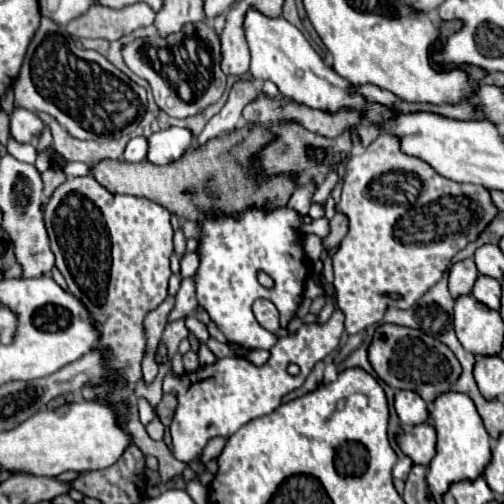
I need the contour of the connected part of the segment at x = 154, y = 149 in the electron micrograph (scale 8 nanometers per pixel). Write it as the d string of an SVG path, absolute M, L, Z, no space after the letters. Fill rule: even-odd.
M167 128L151 134L147 142L149 142L147 160L153 164L169 164L191 146L193 138L191 132L185 128Z

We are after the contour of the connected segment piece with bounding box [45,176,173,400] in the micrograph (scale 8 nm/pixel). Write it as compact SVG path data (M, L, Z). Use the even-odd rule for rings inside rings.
M79 176L79 178L67 178L55 192L53 196L49 198L49 202L45 204L45 226L47 226L47 232L49 232L49 238L51 238L51 250L57 258L57 268L59 272L63 274L63 278L67 280L67 286L69 286L69 292L89 310L91 314L91 320L95 320L95 326L99 328L99 344L97 344L97 350L103 350L103 364L109 372L121 376L119 378L103 378L103 384L95 384L95 386L83 386L81 388L81 394L85 400L93 400L95 396L99 398L105 398L105 394L113 392L117 386L135 386L139 380L141 380L141 360L145 358L145 350L147 350L147 332L145 332L145 316L155 310L165 298L167 298L167 282L169 282L169 276L171 276L171 268L169 268L169 258L173 254L173 226L171 226L171 214L167 208L159 206L157 202L151 202L147 198L139 198L139 196L129 196L129 194L111 194L109 190L105 190L99 182L95 182L93 176Z

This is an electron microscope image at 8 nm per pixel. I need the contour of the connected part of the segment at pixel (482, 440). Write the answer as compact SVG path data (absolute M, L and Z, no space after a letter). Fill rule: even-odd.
M443 392L439 394L431 408L429 416L433 418L433 426L437 432L437 454L433 456L427 470L427 484L435 494L445 494L453 482L473 480L481 476L483 468L491 460L489 434L483 430L483 420L475 410L475 404L463 392Z

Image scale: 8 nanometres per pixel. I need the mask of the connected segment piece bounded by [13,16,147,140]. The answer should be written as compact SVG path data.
M45 16L27 48L13 94L15 108L45 112L79 140L107 140L129 134L143 118L147 98L145 90L131 82L105 56L79 48L63 26Z

